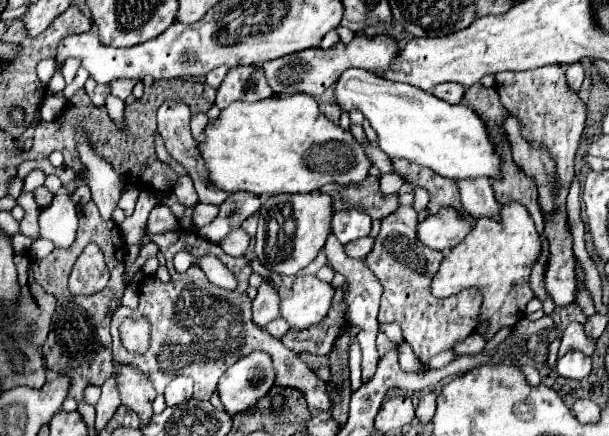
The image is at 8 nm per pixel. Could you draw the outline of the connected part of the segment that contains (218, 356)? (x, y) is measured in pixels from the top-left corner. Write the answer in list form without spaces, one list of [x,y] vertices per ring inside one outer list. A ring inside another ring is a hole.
[[[182,230],[168,232],[162,236],[152,236],[152,240],[156,244],[160,244],[160,252],[166,256],[168,272],[172,278],[168,284],[156,284],[158,282],[156,278],[148,278],[142,284],[144,288],[140,290],[140,302],[138,302],[136,312],[126,306],[122,306],[120,312],[114,312],[110,333],[114,338],[112,350],[114,350],[116,362],[142,368],[142,371],[147,372],[150,376],[158,394],[162,394],[164,388],[178,374],[192,376],[196,380],[194,398],[210,400],[210,396],[216,390],[218,378],[242,356],[260,350],[260,352],[268,352],[274,362],[276,386],[282,386],[282,388],[292,386],[292,388],[302,390],[311,414],[316,414],[318,410],[330,413],[330,397],[325,385],[320,384],[322,382],[314,376],[314,372],[298,358],[296,352],[288,350],[278,338],[270,336],[264,328],[260,328],[252,322],[252,300],[248,298],[248,292],[246,292],[248,276],[252,272],[248,258],[228,256],[218,244],[212,244],[200,236],[186,234]],[[180,250],[188,250],[198,256],[204,256],[204,254],[218,256],[226,264],[226,268],[230,268],[230,272],[236,276],[236,282],[238,282],[236,290],[224,290],[224,288],[212,284],[200,268],[190,268],[186,272],[178,272],[174,268],[172,260],[174,260],[174,254]],[[120,314],[134,318],[134,320],[146,318],[150,322],[150,348],[144,354],[134,354],[124,348],[124,344],[120,340],[120,326],[122,326]],[[188,328],[190,328],[190,332],[188,332]]]

